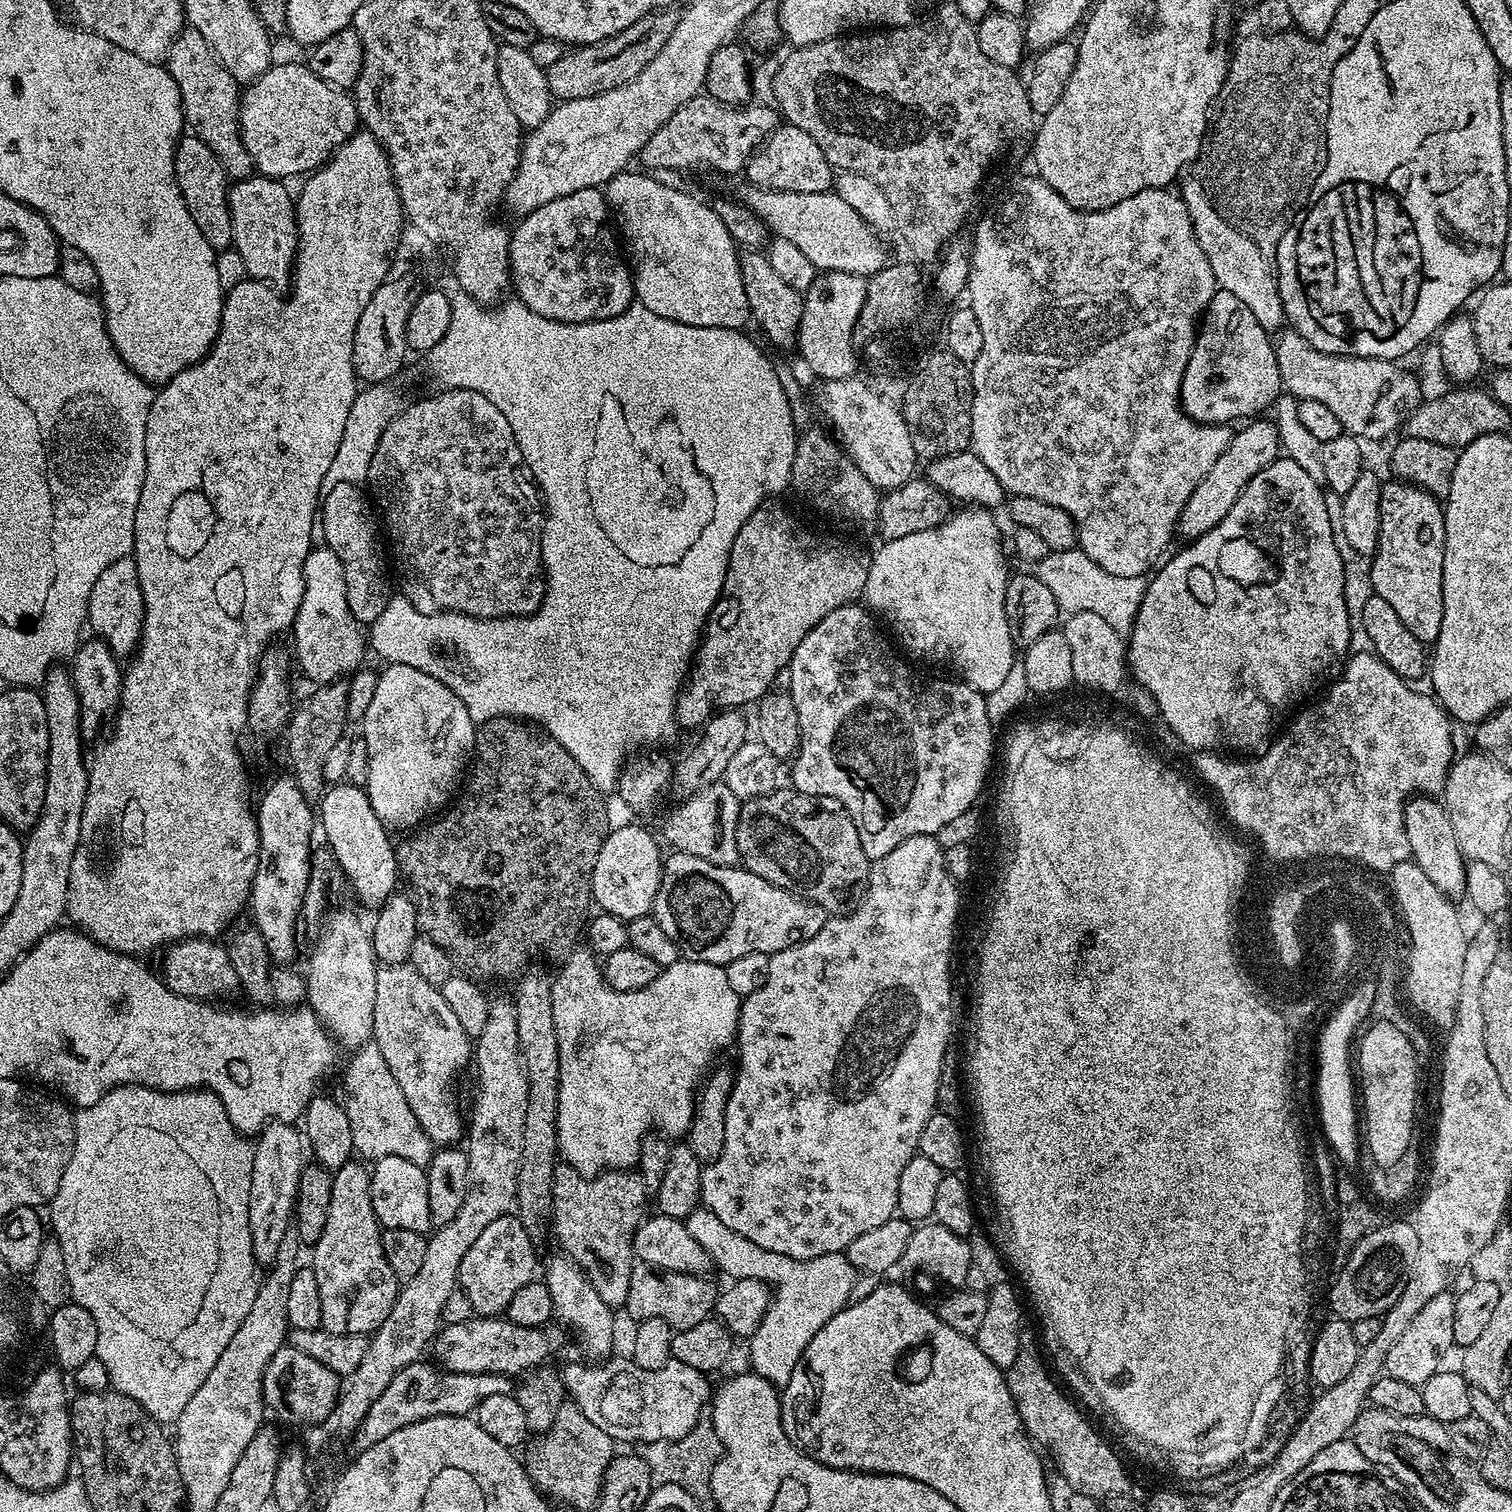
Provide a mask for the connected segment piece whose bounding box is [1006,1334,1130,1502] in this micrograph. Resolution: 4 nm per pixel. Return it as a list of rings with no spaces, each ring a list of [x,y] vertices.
[[[1028,1334],[1021,1335],[1018,1358],[1014,1358],[1014,1366],[1006,1369],[1006,1375],[1024,1431],[1037,1445],[1048,1447],[1061,1478],[1073,1493],[1089,1495],[1099,1502],[1107,1502],[1111,1496],[1129,1495],[1130,1475],[1115,1447],[1109,1441],[1107,1444],[1096,1433],[1095,1426],[1072,1405],[1073,1397],[1067,1391],[1063,1392],[1064,1388],[1057,1383],[1049,1365],[1042,1359],[1037,1341],[1032,1341]]]

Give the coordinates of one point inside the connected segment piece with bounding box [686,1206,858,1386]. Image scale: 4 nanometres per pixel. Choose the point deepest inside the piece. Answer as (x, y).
(808, 1293)

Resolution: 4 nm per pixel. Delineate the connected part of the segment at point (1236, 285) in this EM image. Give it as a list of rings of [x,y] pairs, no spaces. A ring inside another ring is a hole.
[[[1192,178],[1182,191],[1182,199],[1186,210],[1190,214],[1190,222],[1206,258],[1214,270],[1214,278],[1221,293],[1236,296],[1241,302],[1250,306],[1250,314],[1258,318],[1258,326],[1269,334],[1276,334],[1285,327],[1286,317],[1280,285],[1274,275],[1272,265],[1264,257],[1262,250],[1246,234],[1239,232],[1232,221],[1222,218],[1218,210],[1210,202],[1205,185]]]

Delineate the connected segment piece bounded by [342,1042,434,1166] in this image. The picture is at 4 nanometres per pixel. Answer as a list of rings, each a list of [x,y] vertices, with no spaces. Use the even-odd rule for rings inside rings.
[[[369,1042],[355,1049],[351,1056],[352,1061],[344,1072],[342,1103],[350,1118],[350,1134],[354,1134],[355,1151],[368,1162],[397,1156],[406,1158],[406,1162],[427,1166],[434,1151],[432,1139],[426,1130],[422,1130],[418,1118],[414,1118],[414,1110],[410,1110],[410,1102],[406,1102],[402,1086],[394,1082],[394,1074],[390,1074],[390,1066],[386,1066],[382,1050],[378,1050],[374,1042]]]

